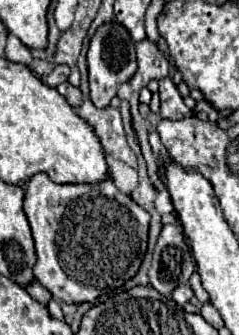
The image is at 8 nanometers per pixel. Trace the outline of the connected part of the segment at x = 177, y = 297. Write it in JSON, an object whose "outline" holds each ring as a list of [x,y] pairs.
{"outline":[[[189,284],[177,286],[177,288],[171,292],[171,298],[173,298],[177,304],[185,304],[191,296],[193,296],[193,290],[191,290],[191,286],[189,286]]]}

